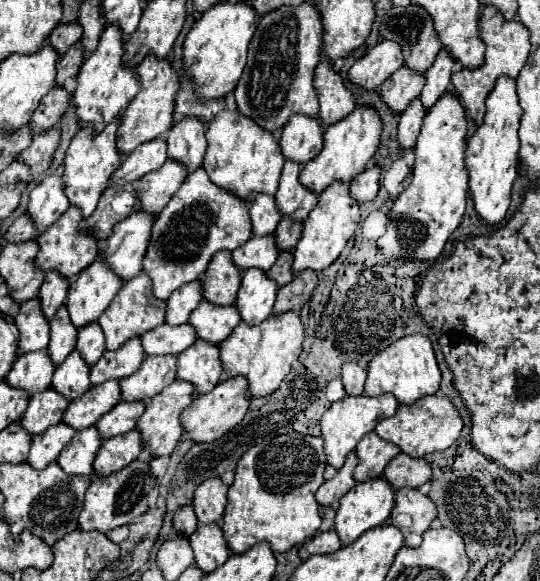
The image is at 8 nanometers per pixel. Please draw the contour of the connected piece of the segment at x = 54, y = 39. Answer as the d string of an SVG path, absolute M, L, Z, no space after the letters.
M76 22L74 24L58 24L52 30L48 42L58 52L58 56L62 56L72 44L78 42L78 38L80 38L80 26Z

